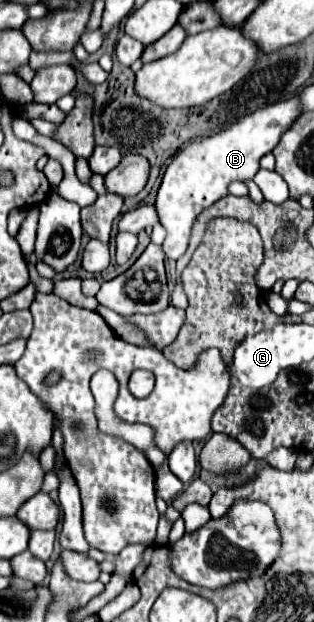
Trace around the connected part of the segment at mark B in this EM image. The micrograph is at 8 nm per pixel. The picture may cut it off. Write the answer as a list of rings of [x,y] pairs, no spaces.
[[[297,99],[281,101],[269,107],[263,107],[261,111],[255,111],[253,115],[245,115],[227,129],[201,137],[191,141],[183,151],[179,151],[169,167],[165,169],[159,193],[157,193],[157,213],[159,221],[167,229],[167,239],[163,243],[163,251],[169,259],[179,259],[187,251],[189,231],[197,215],[213,205],[215,201],[229,195],[229,183],[233,181],[249,181],[259,171],[259,159],[273,151],[273,147],[279,143],[285,129],[289,129],[289,123],[297,119]]]

